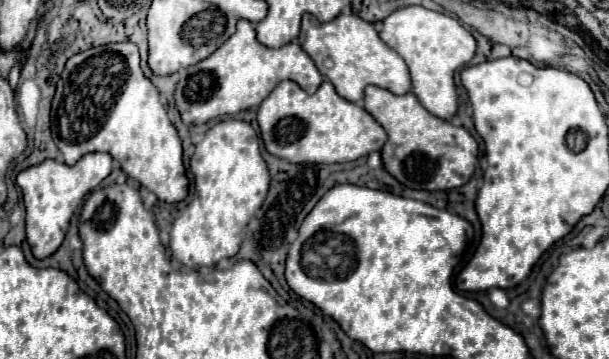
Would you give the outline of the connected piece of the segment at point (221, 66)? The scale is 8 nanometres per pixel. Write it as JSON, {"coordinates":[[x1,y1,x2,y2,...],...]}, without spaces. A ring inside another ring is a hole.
{"coordinates":[[240,20,236,34,230,36,214,54,180,72,176,106,186,124,204,124,212,118,258,106,282,80,294,80,302,90,314,94,324,76,298,42,290,42,278,50,266,48,256,40,256,26,250,20]]}

